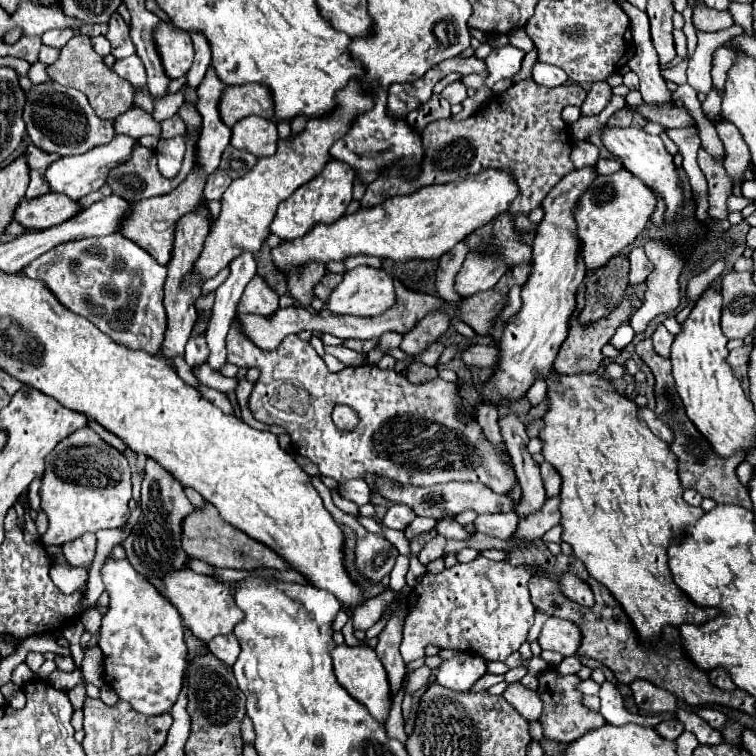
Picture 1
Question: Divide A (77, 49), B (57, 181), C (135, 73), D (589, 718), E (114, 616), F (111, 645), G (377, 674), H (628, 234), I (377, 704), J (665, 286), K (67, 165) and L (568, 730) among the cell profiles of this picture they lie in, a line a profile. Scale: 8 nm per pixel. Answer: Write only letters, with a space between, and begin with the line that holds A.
A
B K
C
D L
E F
G I
H
J

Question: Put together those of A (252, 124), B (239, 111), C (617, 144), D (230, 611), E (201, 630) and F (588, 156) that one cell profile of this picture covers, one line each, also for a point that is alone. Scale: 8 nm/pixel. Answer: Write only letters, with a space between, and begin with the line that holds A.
A
B
C
D E
F

